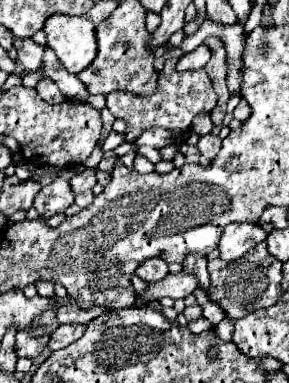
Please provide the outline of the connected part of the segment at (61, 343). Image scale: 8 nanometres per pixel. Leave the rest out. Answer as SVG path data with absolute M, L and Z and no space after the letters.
M60 325L60 327L52 333L48 347L50 347L52 351L64 349L64 347L68 347L70 343L78 341L78 339L84 335L84 329L86 329L86 325Z

